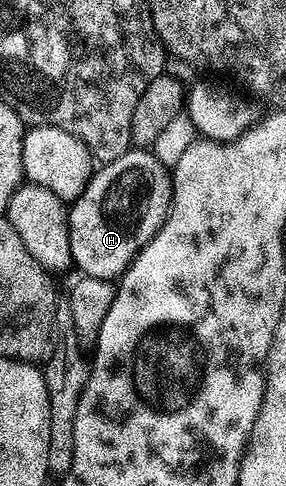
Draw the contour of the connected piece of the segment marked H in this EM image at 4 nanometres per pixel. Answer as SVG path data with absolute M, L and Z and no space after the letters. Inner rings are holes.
M129 149L112 163L93 170L92 180L86 185L86 189L82 189L79 197L71 200L68 207L68 232L75 270L80 270L81 276L119 280L136 254L152 240L154 233L158 233L158 229L166 221L171 204L172 177L169 168L164 167L151 150Z

